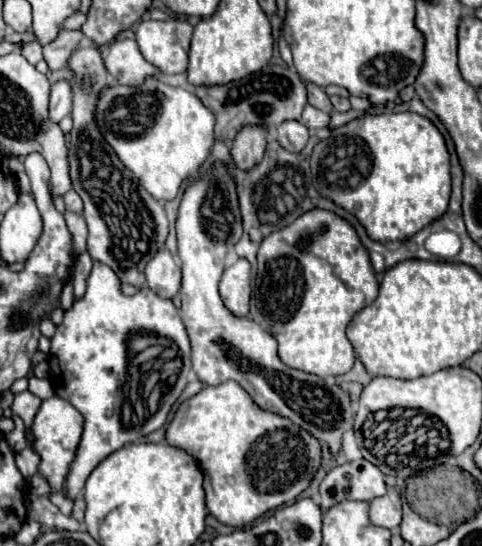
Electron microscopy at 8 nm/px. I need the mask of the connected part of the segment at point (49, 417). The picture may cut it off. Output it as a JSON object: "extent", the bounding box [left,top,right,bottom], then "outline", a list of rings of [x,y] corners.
{"extent":[31,396,83,494],"outline":[[[53,396],[43,400],[33,426],[31,426],[31,448],[35,450],[35,454],[39,454],[41,462],[39,462],[39,476],[43,476],[49,482],[49,494],[57,494],[63,488],[65,476],[69,472],[69,464],[75,456],[77,444],[81,440],[81,432],[83,432],[83,416],[63,398]]]}

